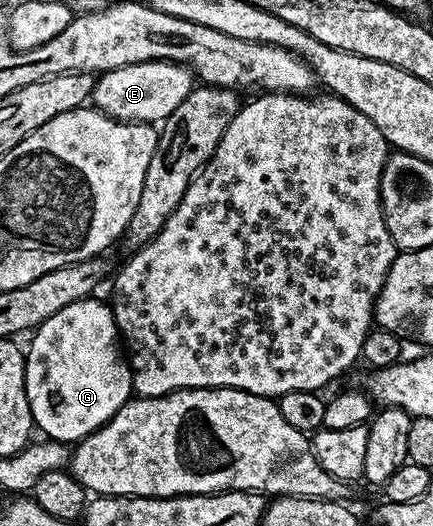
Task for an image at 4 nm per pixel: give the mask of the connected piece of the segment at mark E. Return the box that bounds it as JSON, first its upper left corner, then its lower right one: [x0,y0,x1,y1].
[92,60,196,125]

